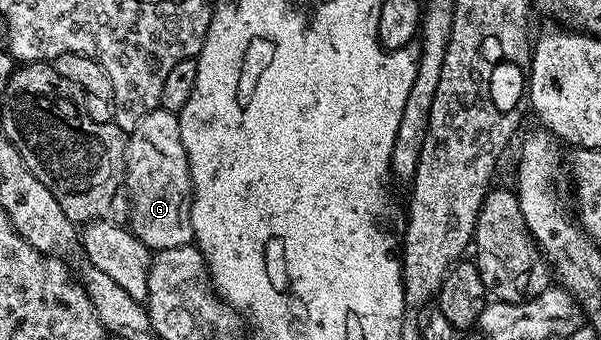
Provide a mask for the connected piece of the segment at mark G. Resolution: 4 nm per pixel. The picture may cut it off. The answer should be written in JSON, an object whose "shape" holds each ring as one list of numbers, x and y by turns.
{"shape":[[175,111,146,113,127,136,124,148,124,182,130,204,130,231,153,253,186,247,193,242,190,209,192,178,186,149,182,149,180,117]]}

